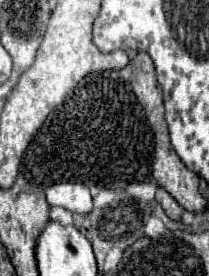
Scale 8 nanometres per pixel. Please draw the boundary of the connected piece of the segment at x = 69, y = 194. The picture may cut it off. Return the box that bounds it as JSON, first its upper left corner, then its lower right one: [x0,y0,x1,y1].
[47,182,93,214]

